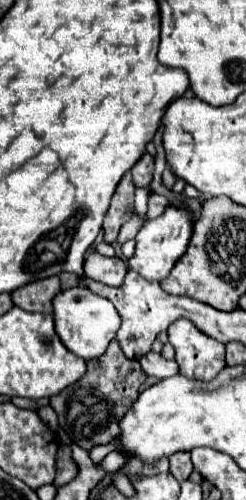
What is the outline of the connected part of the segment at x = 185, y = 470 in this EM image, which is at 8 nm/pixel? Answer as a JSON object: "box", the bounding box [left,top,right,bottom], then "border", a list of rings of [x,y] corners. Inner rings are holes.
{"box":[169,451,193,483],"border":[[[179,451],[179,453],[171,455],[169,461],[171,461],[171,473],[179,483],[189,479],[189,475],[193,471],[193,465],[191,465],[191,457],[189,457],[187,451]]]}

